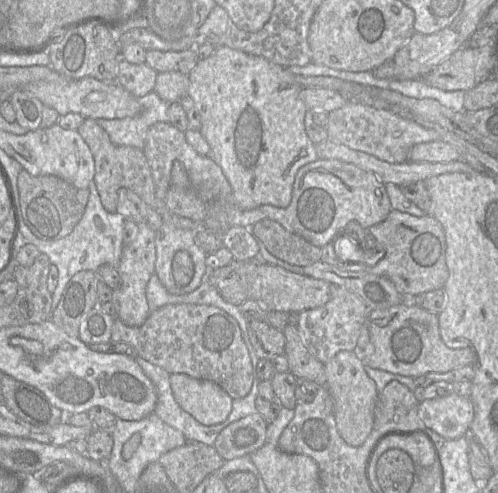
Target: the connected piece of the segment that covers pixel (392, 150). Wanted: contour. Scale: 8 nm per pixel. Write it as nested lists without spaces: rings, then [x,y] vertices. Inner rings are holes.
[[[348,101],[328,113],[328,138],[353,150],[366,152],[389,163],[404,163],[413,146],[440,140],[438,133],[387,109],[377,109],[359,101]]]

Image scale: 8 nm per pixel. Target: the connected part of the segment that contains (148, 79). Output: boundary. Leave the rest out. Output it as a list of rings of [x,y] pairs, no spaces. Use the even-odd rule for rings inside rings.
[[[121,58],[118,63],[117,83],[134,97],[141,98],[154,91],[157,74],[146,62],[131,64]]]

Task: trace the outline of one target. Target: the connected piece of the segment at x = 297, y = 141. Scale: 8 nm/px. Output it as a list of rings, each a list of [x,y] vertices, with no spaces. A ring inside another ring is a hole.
[[[218,46],[211,56],[199,59],[198,64],[188,77],[189,87],[187,94],[192,98],[200,115],[200,132],[212,150],[212,159],[220,166],[232,187],[236,206],[245,210],[266,204],[280,208],[289,206],[292,200],[293,185],[297,172],[304,165],[314,162],[319,158],[316,152],[316,145],[309,139],[305,131],[304,117],[308,108],[300,97],[302,87],[295,80],[295,75],[287,67],[275,64],[263,57],[247,54],[228,46]]]

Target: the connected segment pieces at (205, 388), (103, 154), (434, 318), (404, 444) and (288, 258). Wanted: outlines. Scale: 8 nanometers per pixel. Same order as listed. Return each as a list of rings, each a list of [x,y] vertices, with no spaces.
[[[170,374],[173,396],[180,407],[200,423],[210,426],[227,419],[233,398],[217,383],[187,374]]]
[[[86,118],[77,129],[77,132],[88,145],[94,158],[95,175],[93,182],[100,195],[101,203],[107,212],[117,212],[118,191],[121,188],[132,190],[157,213],[165,212],[165,201],[158,199],[156,196],[152,173],[143,150],[131,146],[114,145],[106,131],[94,119]]]
[[[404,300],[386,309],[371,310],[368,326],[373,353],[364,358],[364,363],[371,368],[417,378],[430,372],[446,373],[475,364],[475,354],[471,349],[450,349],[444,344],[439,332],[438,316],[412,300]]]
[[[423,429],[411,433],[391,433],[380,439],[374,451],[378,456],[383,455],[391,449],[406,451],[412,458],[415,470],[432,465],[438,453],[435,444]]]
[[[275,220],[259,221],[251,227],[251,232],[273,256],[290,265],[305,267],[322,258],[322,248],[289,232]]]

